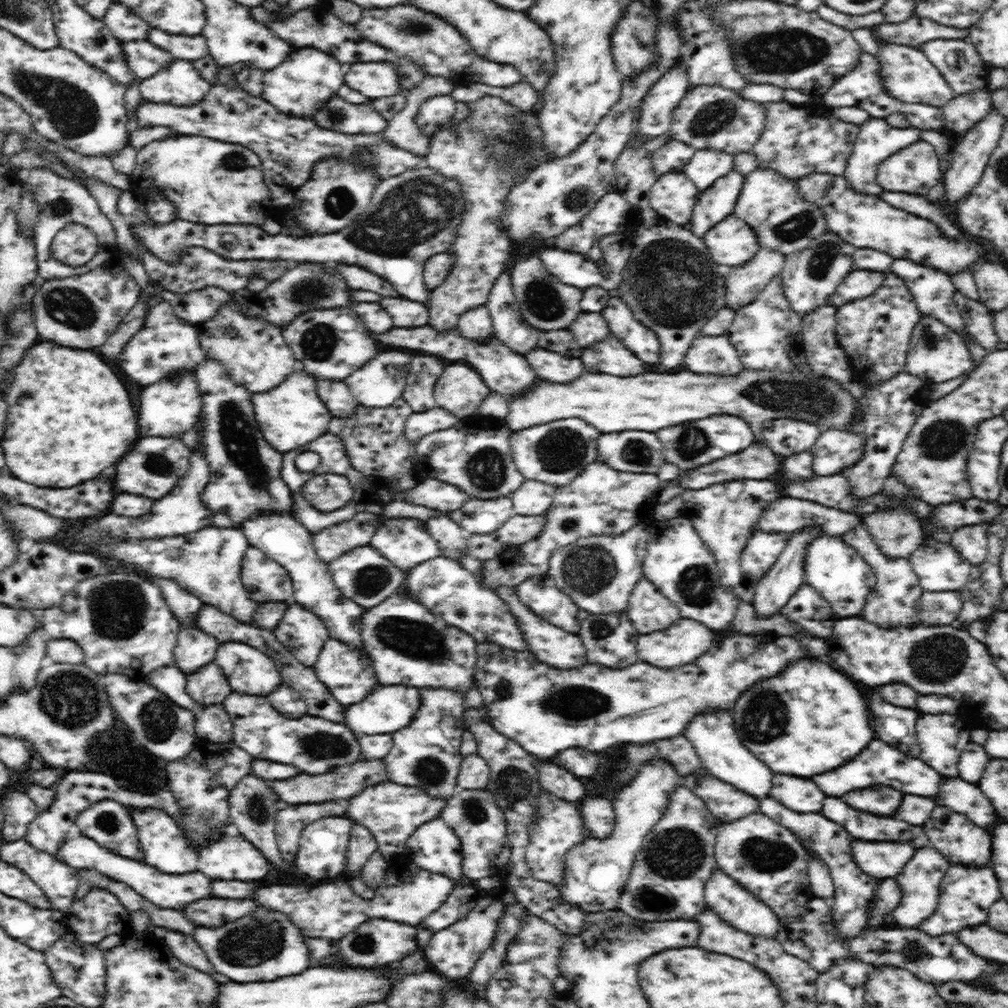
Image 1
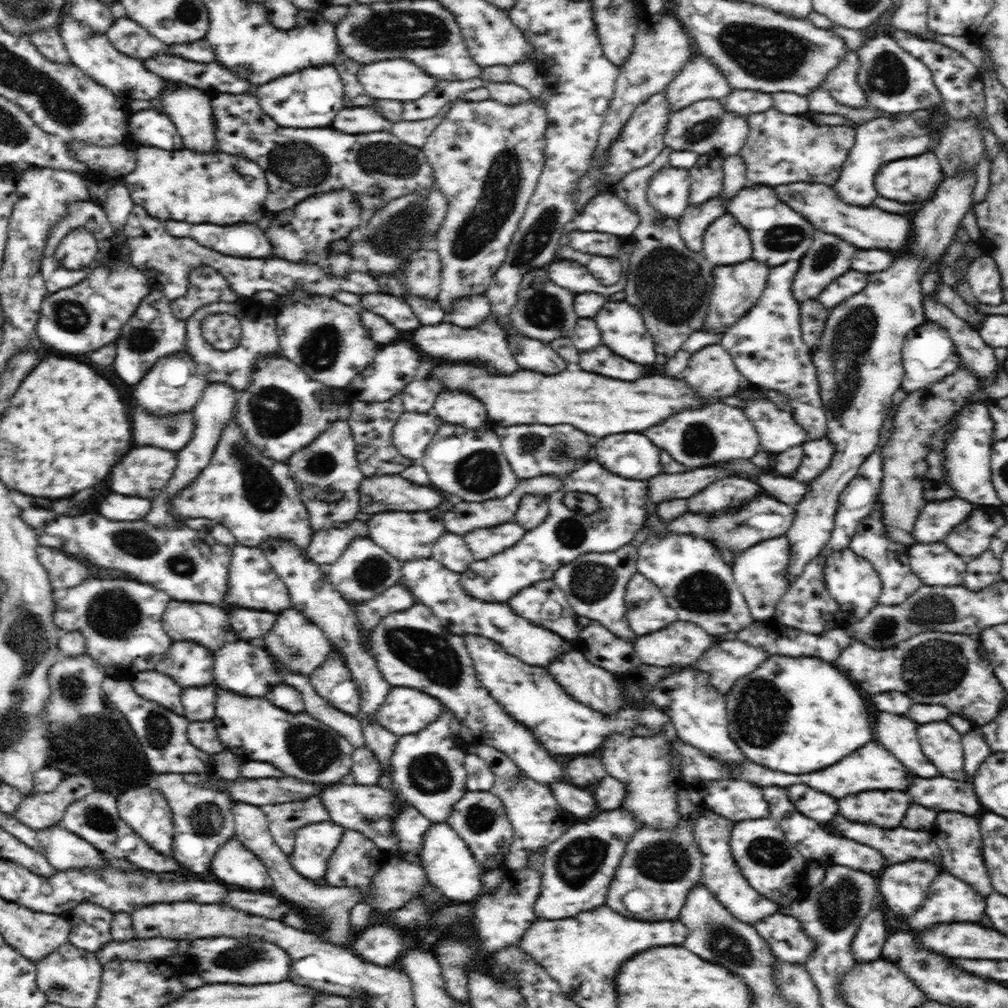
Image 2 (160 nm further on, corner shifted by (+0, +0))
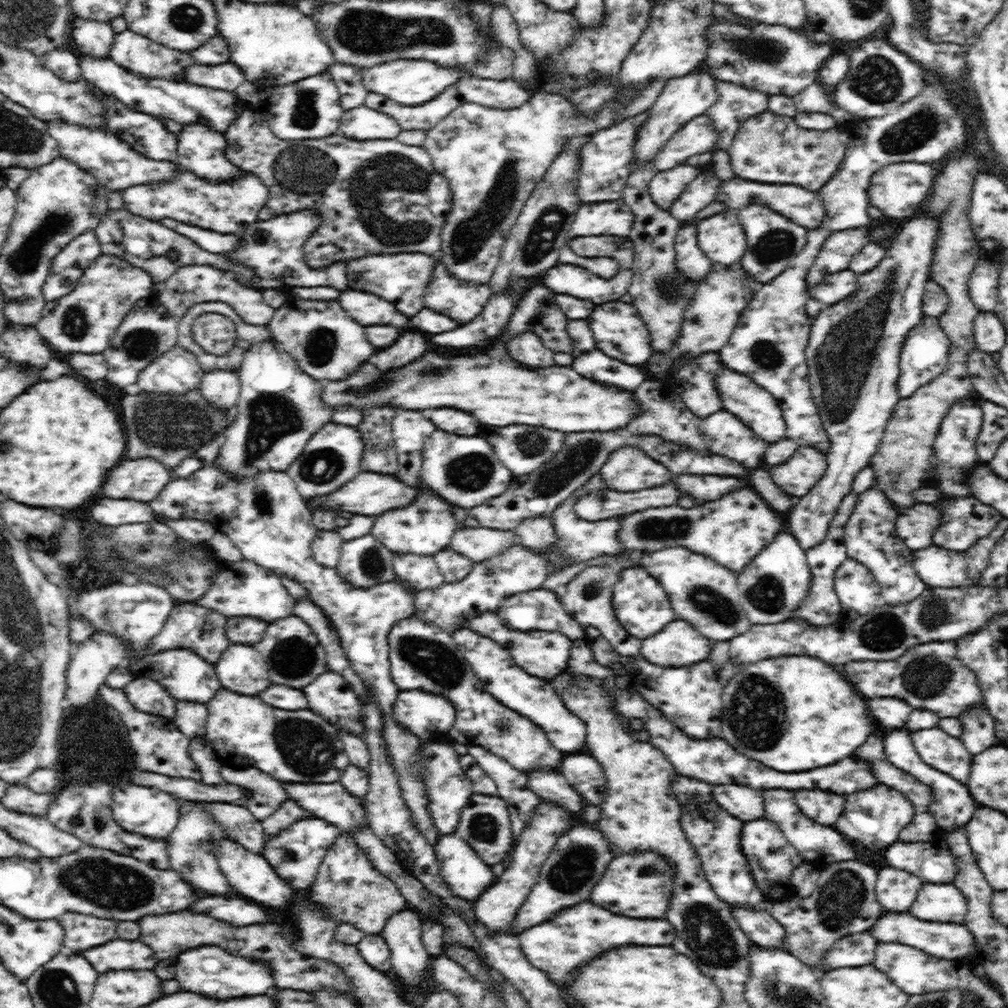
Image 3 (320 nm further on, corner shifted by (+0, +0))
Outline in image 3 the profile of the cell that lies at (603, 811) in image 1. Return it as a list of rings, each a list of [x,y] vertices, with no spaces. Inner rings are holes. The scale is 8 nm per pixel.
[[[526,772],[528,775],[528,789],[553,804],[560,805],[571,813],[580,812],[586,802],[568,784],[562,774],[556,772]]]

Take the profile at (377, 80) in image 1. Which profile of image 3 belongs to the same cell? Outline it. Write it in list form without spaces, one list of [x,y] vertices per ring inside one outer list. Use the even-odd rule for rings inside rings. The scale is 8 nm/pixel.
[[[394,60],[386,64],[372,65],[372,68],[364,68],[362,82],[368,92],[382,94],[394,103],[402,106],[420,106],[428,100],[434,100],[438,94],[442,94],[450,84],[456,84],[467,76],[469,72],[460,71],[460,67],[438,67],[436,64],[428,64],[428,60]]]

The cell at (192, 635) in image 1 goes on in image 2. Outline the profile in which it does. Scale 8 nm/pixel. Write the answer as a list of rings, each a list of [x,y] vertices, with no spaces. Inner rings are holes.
[[[194,640],[173,642],[155,670],[167,673],[184,688],[206,686],[213,682],[213,651]]]

